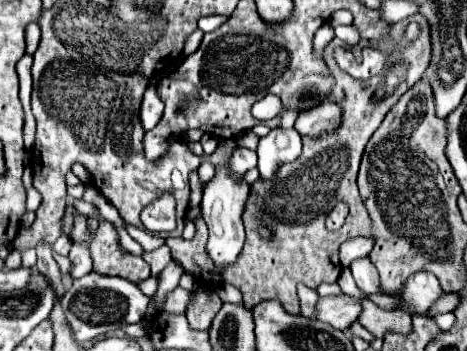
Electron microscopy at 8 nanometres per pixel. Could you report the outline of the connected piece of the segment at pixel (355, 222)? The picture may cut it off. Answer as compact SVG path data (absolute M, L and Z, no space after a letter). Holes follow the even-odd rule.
M426 22L420 36L410 46L402 48L402 52L398 52L398 56L402 56L398 58L402 60L402 76L398 78L396 88L392 88L392 84L386 82L388 80L386 76L390 68L394 68L398 62L390 62L380 76L374 76L370 80L356 80L338 68L332 56L332 50L336 46L338 46L338 38L334 38L324 48L322 56L332 76L336 78L336 86L332 90L332 96L328 98L332 98L342 106L340 128L322 138L304 138L304 148L298 160L284 164L272 180L268 182L258 180L252 186L252 196L248 198L244 210L246 246L240 252L234 266L220 268L220 276L226 278L226 282L234 284L242 292L244 304L248 308L254 308L260 300L272 298L272 300L280 300L288 314L300 314L296 286L304 282L310 288L318 288L322 282L336 282L342 268L338 260L338 246L344 240L350 240L354 236L372 234L370 218L356 186L356 174L358 174L364 146L368 144L370 136L384 120L388 110L396 104L396 100L412 84L416 84L416 80L422 78L432 56L430 30ZM336 200L344 200L350 206L350 214L340 230L328 232L324 220L326 214L336 206ZM260 224L270 224L274 232L270 240L262 240L258 236Z

